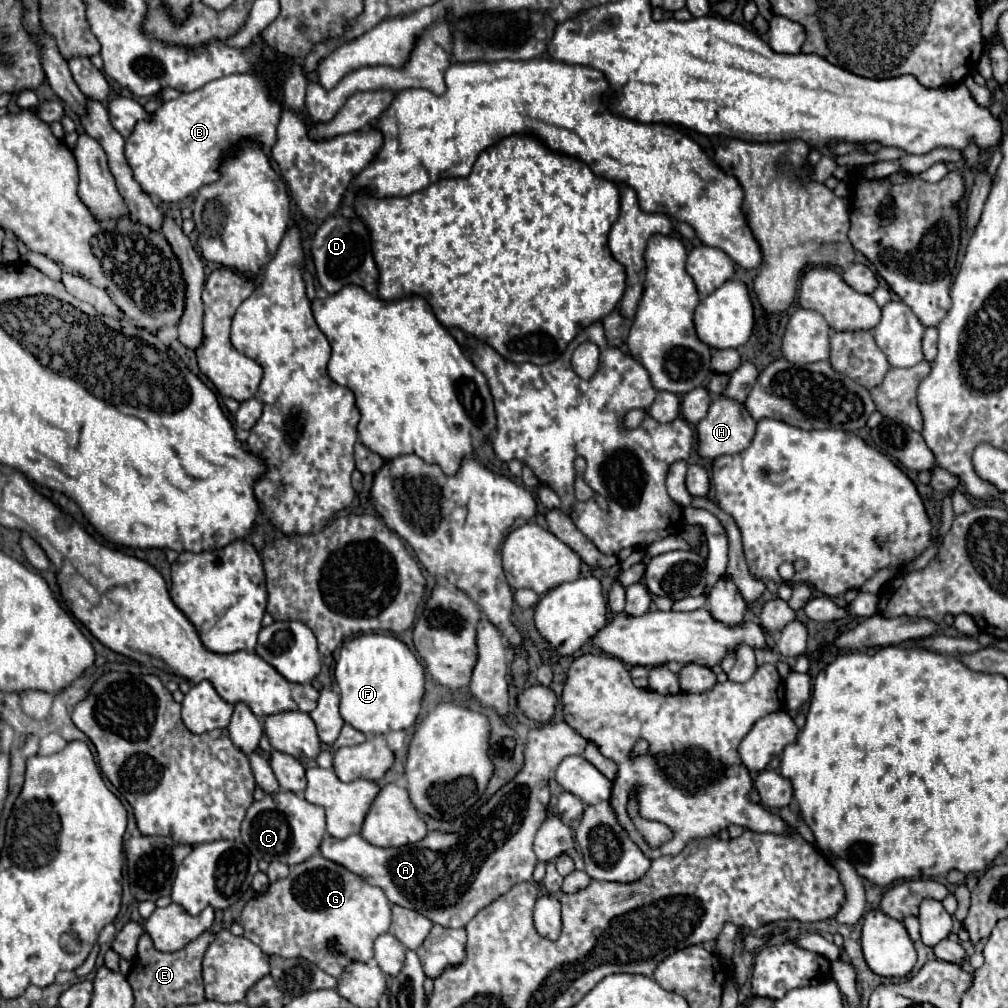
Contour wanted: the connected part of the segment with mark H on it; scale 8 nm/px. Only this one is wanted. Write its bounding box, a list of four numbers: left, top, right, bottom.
[696,396,756,460]

